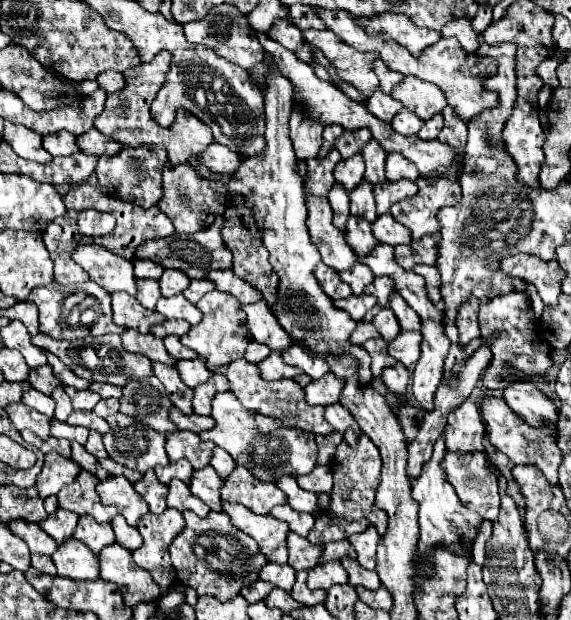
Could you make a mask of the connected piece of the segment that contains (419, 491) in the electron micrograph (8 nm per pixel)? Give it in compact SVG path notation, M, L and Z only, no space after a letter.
M441 436L439 442L435 444L435 448L433 448L433 456L429 458L429 462L423 464L421 474L411 476L411 496L419 502L419 530L421 530L419 550L427 556L427 554L431 554L431 550L437 544L443 544L449 550L455 550L457 554L469 556L473 538L475 538L477 528L483 522L483 518L479 518L479 514L467 510L459 502L459 496L455 494L453 486L447 482L447 476L441 468L443 456L445 456L445 442L443 442L443 436Z

